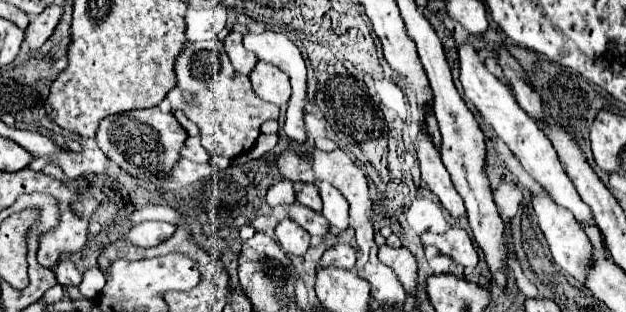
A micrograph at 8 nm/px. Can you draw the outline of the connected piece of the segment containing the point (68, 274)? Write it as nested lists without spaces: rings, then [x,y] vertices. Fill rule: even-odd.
[[[64,258],[64,260],[58,262],[54,274],[56,274],[56,282],[58,282],[60,286],[64,286],[64,288],[68,288],[68,286],[78,286],[78,284],[82,282],[82,274],[80,274],[78,268],[74,266],[74,262],[68,260],[68,258]]]

